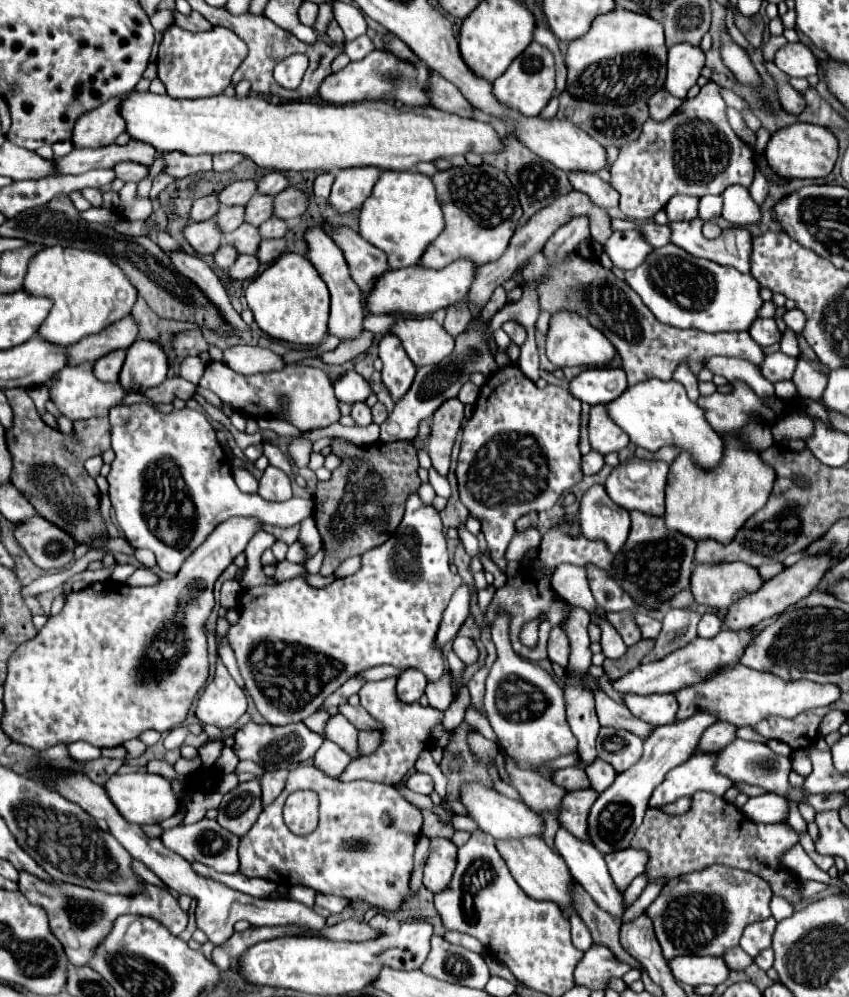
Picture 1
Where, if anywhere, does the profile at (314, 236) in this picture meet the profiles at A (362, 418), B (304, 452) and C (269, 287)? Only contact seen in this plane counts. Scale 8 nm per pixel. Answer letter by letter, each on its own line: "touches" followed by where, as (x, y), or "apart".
A: apart
B: apart
C: touches (327, 289)

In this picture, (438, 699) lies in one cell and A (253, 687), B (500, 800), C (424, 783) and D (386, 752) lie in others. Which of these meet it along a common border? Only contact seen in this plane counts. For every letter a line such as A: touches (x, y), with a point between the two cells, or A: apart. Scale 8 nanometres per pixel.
A: touches (438, 677)
B: apart
C: apart
D: touches (436, 708)

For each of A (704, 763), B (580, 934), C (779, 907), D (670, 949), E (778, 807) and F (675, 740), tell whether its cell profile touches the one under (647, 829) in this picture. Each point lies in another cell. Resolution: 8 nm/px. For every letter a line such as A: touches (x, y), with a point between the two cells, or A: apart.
A: touches (709, 793)
B: apart
C: touches (784, 898)
D: touches (731, 867)
E: touches (760, 822)
F: touches (639, 826)

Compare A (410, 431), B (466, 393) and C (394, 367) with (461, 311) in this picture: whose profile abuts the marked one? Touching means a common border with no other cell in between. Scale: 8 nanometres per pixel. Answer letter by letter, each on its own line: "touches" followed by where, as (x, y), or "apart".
A: touches (463, 330)
B: apart
C: apart

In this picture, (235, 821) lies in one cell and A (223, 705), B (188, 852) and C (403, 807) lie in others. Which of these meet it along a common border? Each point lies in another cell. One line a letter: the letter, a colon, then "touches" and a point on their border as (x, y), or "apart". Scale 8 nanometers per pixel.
A: apart
B: touches (226, 829)
C: touches (254, 823)

